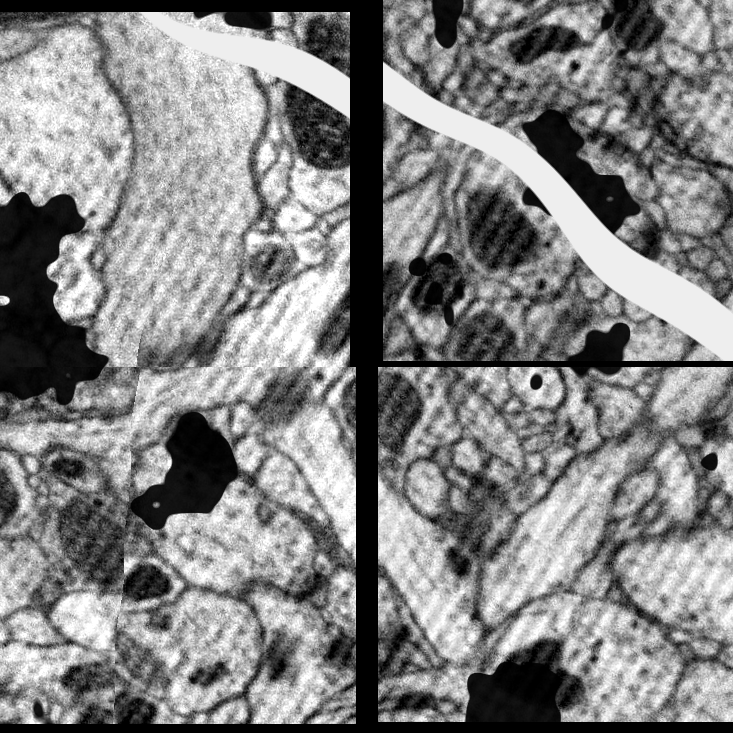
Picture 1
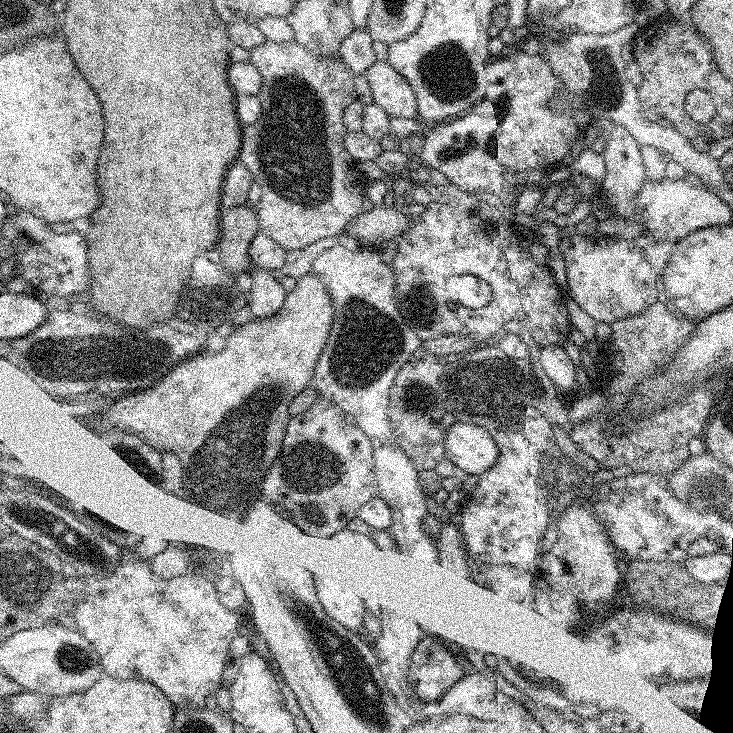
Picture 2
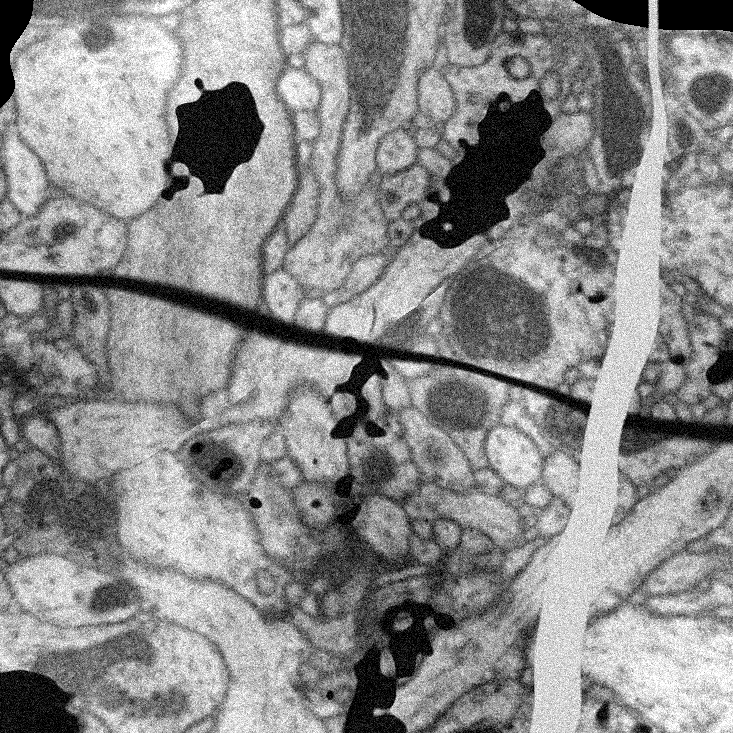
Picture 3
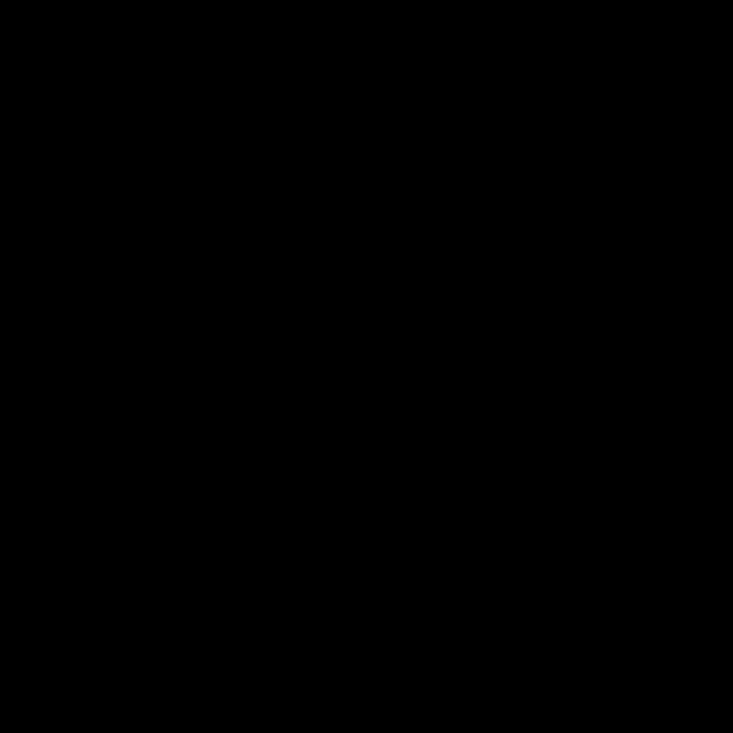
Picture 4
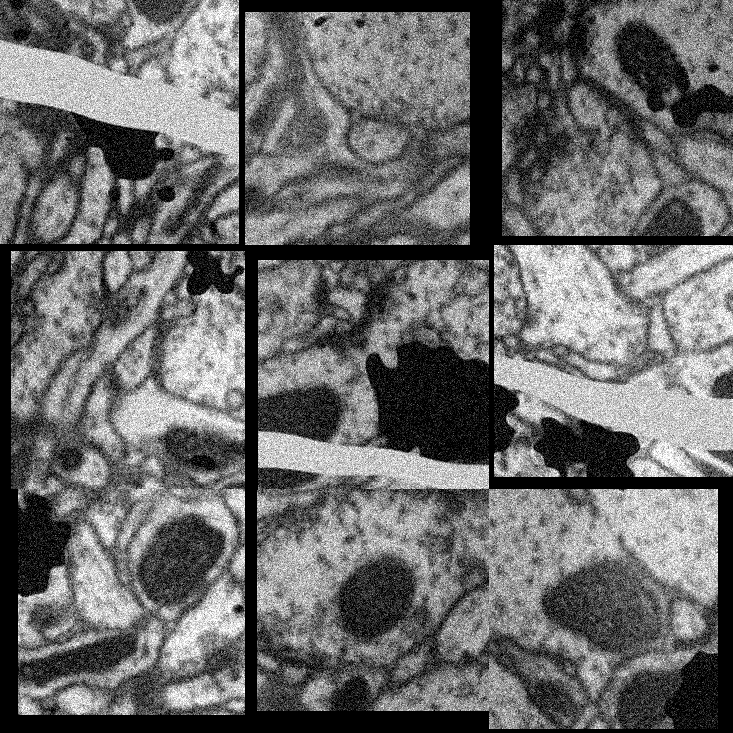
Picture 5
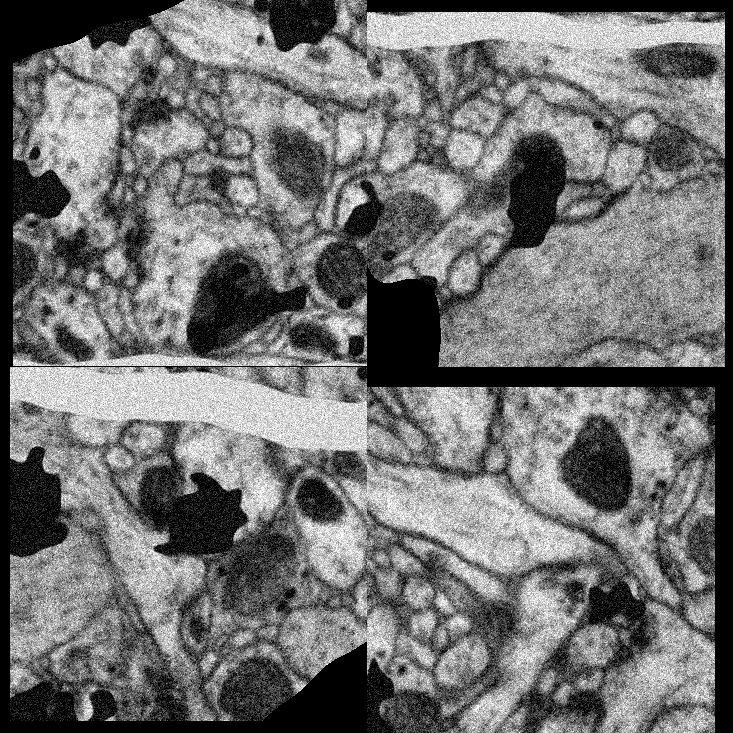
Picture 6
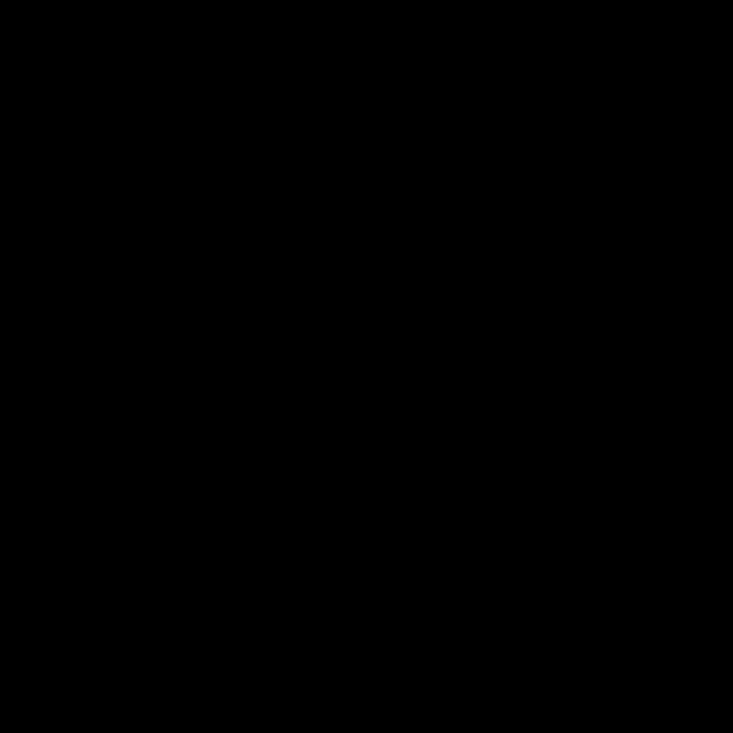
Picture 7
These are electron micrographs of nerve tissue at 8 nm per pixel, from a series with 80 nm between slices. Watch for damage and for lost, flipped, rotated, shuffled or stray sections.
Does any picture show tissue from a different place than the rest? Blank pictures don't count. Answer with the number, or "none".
5

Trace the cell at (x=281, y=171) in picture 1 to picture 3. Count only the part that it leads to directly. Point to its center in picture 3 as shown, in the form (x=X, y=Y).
(x=300, y=219)

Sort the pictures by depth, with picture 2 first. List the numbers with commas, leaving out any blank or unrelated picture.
2, 1, 6, 3

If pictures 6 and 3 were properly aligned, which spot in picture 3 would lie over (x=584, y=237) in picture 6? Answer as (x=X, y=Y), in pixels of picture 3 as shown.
(x=255, y=223)

